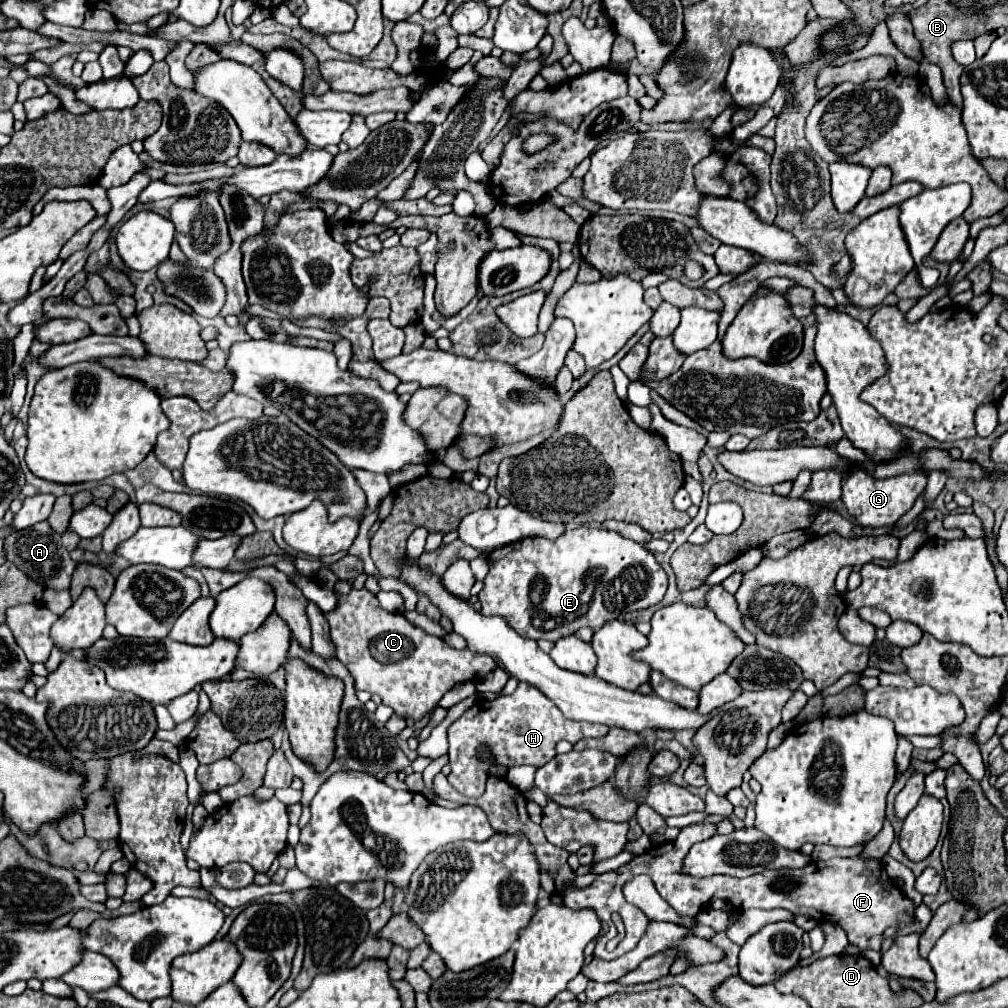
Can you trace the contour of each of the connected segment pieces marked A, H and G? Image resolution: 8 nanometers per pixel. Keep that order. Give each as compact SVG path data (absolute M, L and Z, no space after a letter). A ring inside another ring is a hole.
M47 521L35 523L25 531L15 531L5 539L5 555L11 563L17 563L29 579L41 583L45 589L53 591L67 591L71 585L71 575L75 571L75 561L69 557L69 551L61 545L61 535L53 533Z
M519 683L513 695L497 697L495 701L481 701L469 707L459 721L449 727L449 767L451 773L447 781L465 797L481 797L485 793L485 779L489 763L481 763L477 759L475 749L481 743L487 743L493 749L493 759L501 765L545 765L555 757L555 743L567 739L569 743L577 743L583 737L603 737L609 727L597 723L577 723L563 717L563 713L545 699L541 691L531 687L529 683Z
M865 471L851 473L843 481L843 505L849 511L849 515L863 527L887 527L895 525L901 515L905 515L917 501L917 497L925 491L927 475L915 473L915 475L897 475L889 479L873 479Z

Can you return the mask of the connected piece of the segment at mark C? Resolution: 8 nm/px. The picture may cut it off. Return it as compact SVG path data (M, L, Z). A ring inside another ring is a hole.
M351 587L347 595L337 591L335 595L337 607L325 613L331 625L335 657L349 669L357 689L379 695L401 719L411 717L421 721L455 683L477 683L497 669L497 663L489 655L451 649L439 637L427 635L423 629L411 625L403 615L381 609L377 597L367 589Z

